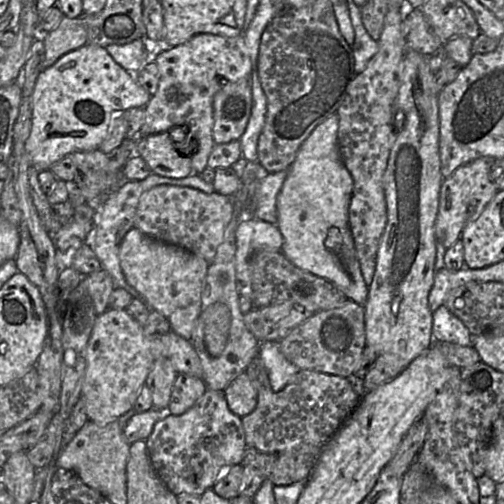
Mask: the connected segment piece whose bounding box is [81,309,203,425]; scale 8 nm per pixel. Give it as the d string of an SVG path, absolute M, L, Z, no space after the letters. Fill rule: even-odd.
M107 309L98 315L86 347L86 371L81 390L88 421L104 425L117 420L132 409L154 362L162 357L171 361L178 374L203 379L202 365L190 340L184 339L172 330L160 336L147 336L144 334L143 326L126 309Z

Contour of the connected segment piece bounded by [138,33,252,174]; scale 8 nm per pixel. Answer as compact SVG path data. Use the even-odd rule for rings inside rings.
M198 33L183 44L160 52L156 56L155 62L160 72L158 89L144 107L144 124L138 131L138 138L169 131L173 127L186 127L184 128L185 138L175 146L178 149L184 149L184 147L187 148L190 145L192 140L197 141L197 148L191 153L191 166L194 173L200 174L207 167L208 157L215 144L213 141L213 97L215 93L225 83L236 82L242 78L250 78L252 72L252 64L244 35L227 37L211 33Z

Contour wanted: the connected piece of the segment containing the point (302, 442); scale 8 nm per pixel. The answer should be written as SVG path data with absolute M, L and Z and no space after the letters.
M258 357L251 361L246 372L257 391L255 409L241 418L246 446L275 456L268 476L274 486L306 481L321 450L362 397L355 393L348 378L313 370L299 370L288 385L273 392L267 371Z

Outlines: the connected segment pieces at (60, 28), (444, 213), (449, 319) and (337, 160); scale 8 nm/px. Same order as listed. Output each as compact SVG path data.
M81 15L75 18L64 16L59 25L43 33L45 45L42 71L53 65L61 56L87 43L87 32Z
M489 157L477 158L458 167L450 177L444 178L440 188L435 238L445 249L450 248L460 239L464 227L479 217L497 193L498 190L490 177L493 160Z
M444 305L433 312L432 337L435 342L472 346L471 334L467 327Z
M330 115L301 144L296 158L287 170L286 179L276 200L277 227L283 236L281 252L298 268L333 283L349 300L364 305L369 286L364 282L349 226L349 205L353 180L344 166L338 147L339 117Z

